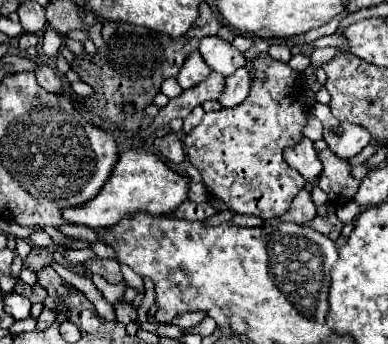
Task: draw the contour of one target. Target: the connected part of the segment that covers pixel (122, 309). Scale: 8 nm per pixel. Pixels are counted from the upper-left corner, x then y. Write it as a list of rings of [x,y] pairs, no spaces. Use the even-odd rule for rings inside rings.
[[[120,298],[120,300],[116,300],[112,306],[114,306],[114,312],[116,312],[116,320],[118,320],[118,322],[122,322],[122,324],[138,322],[138,314],[136,314],[134,304],[128,304],[128,302],[124,302],[124,300]]]

